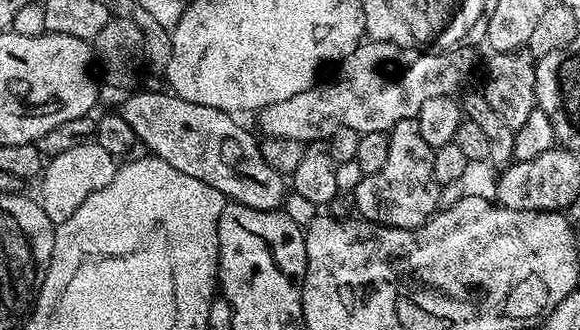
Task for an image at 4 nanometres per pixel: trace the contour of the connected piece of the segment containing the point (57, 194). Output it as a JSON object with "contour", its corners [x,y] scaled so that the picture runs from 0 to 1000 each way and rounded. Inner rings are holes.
{"contour":[[[166,427],[140,436],[112,458],[107,470],[86,479],[67,542],[71,555],[67,612],[72,633],[88,673],[98,688],[103,685],[126,652],[153,591],[184,567],[195,548],[203,509],[200,479],[188,470],[188,458]]]}

